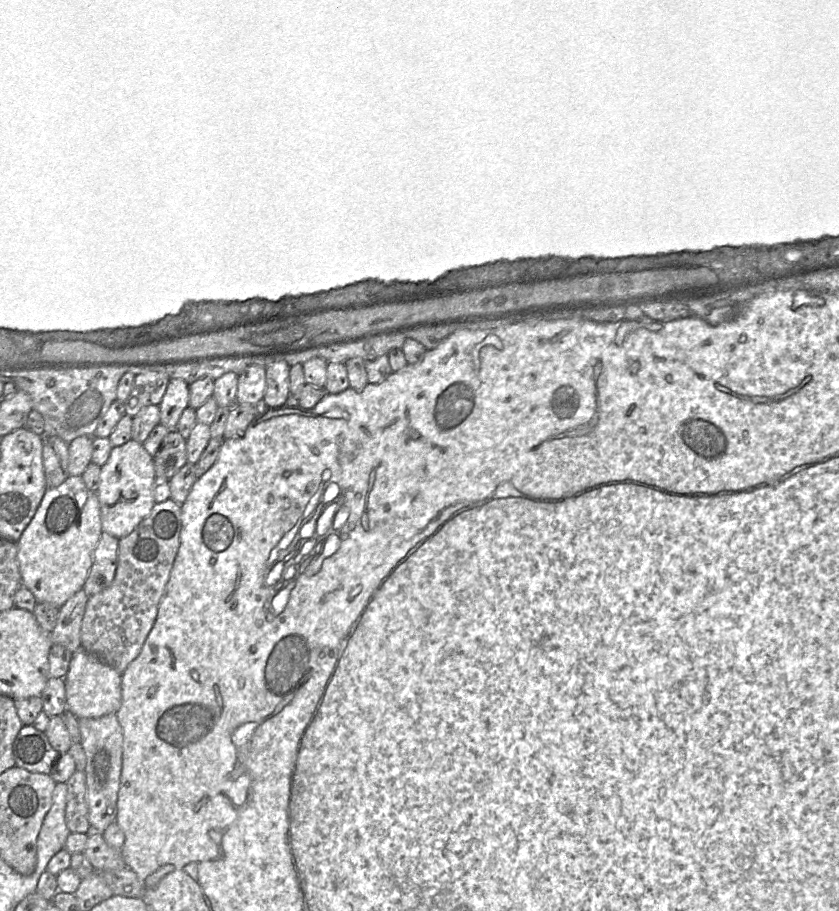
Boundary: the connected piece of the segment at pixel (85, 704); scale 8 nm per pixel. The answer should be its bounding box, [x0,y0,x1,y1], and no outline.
[64,648,122,719]

